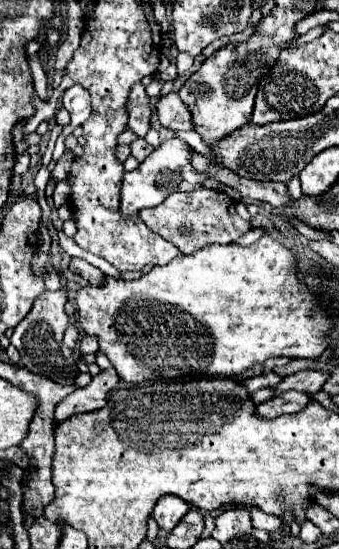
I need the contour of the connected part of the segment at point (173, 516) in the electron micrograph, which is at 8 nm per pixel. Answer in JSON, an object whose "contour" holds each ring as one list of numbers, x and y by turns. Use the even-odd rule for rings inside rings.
{"contour":[[161,497,161,501,157,501,157,505,155,505,155,511,153,511,155,515,151,515,151,517,155,517,155,521,161,529,171,531,189,509,191,507,185,505,185,501,181,501,179,497]]}

